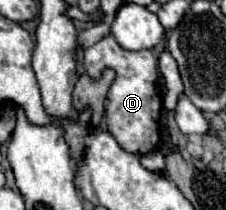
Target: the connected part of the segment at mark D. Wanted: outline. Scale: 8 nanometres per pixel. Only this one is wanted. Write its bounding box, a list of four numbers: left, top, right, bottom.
[84,33,160,153]

